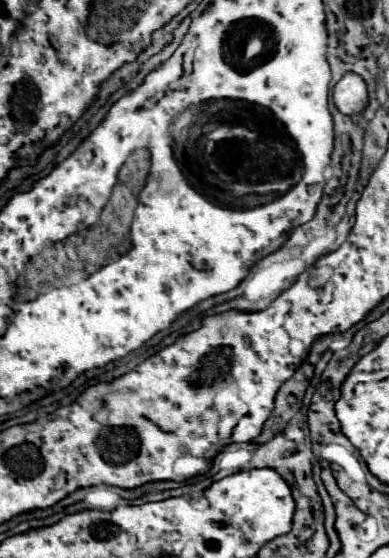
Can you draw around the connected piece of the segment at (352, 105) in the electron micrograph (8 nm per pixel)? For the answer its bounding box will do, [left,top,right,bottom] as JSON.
[334,73,368,115]

